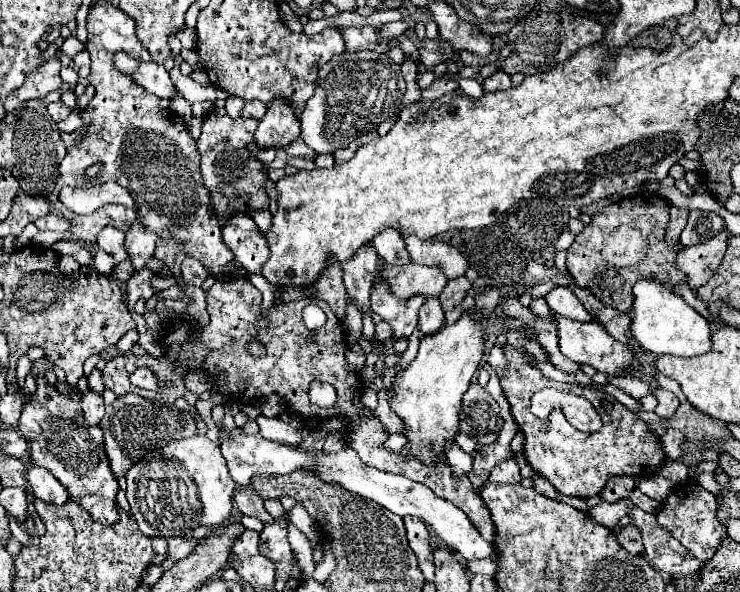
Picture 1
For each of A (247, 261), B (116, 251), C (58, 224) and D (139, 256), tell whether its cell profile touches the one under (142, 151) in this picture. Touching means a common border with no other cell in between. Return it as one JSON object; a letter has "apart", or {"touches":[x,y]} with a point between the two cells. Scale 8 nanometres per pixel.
{"A":{"touches":[232,252]},"B":{"touches":[105,227]},"C":{"touches":[63,217]},"D":{"touches":[144,229]}}

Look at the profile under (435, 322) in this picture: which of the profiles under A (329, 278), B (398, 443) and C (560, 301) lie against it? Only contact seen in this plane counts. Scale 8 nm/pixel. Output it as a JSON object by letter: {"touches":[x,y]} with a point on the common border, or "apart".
{"A":"apart","B":"apart","C":"apart"}

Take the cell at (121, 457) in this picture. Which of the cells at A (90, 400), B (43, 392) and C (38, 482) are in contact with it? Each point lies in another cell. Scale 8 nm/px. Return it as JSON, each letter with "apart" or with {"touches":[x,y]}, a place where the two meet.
{"A":{"touches":[103,415]},"B":{"touches":[105,454]},"C":"apart"}

